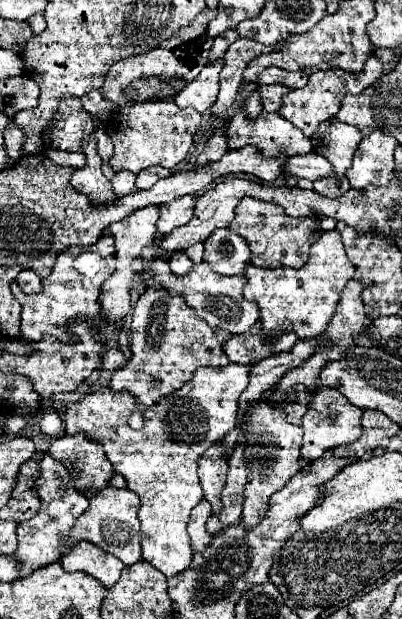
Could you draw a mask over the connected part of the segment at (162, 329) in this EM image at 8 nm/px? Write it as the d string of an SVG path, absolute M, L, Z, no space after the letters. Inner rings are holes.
M145 290L133 310L131 360L123 370L113 372L109 382L113 392L129 392L139 404L129 416L129 426L135 430L143 428L143 412L189 382L197 368L227 366L229 360L223 354L223 344L229 338L227 330L215 330L207 322L199 322L183 298L171 298L167 290Z

